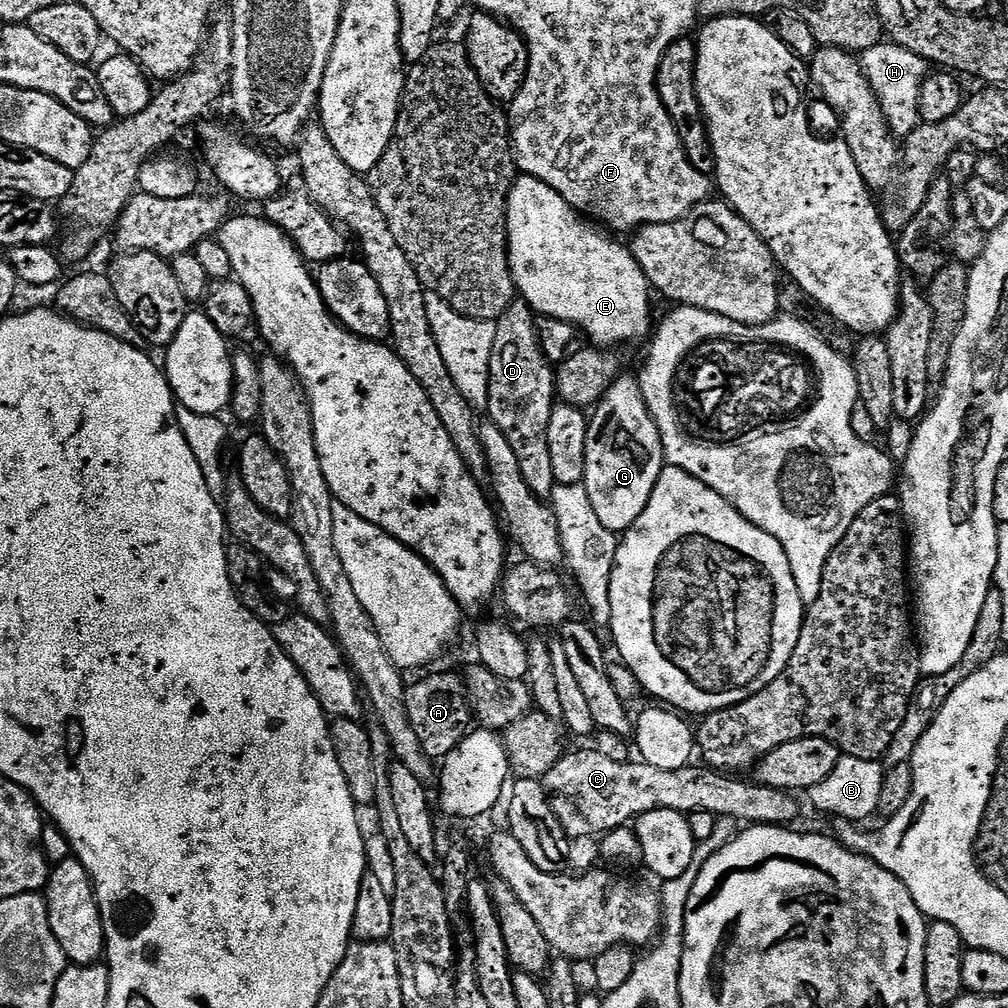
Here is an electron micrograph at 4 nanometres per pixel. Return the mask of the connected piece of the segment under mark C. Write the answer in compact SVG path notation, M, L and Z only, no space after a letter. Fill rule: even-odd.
M580 750L565 753L558 763L542 777L542 783L550 793L552 808L560 819L560 824L568 831L569 837L584 838L586 836L602 836L616 828L625 827L630 821L643 816L654 809L673 809L676 812L689 814L695 810L714 813L717 817L728 816L742 821L742 824L778 824L788 826L794 824L800 816L800 806L795 795L785 790L763 786L757 782L740 782L728 778L726 774L715 769L697 764L689 764L681 769L660 770L641 760L620 762L610 755L598 750Z

